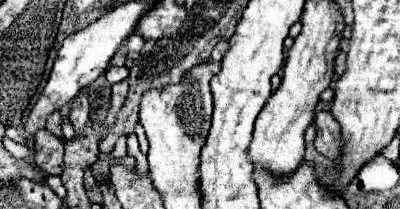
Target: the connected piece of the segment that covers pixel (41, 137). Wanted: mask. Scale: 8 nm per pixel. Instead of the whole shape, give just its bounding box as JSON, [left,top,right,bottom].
[35,128,65,174]

